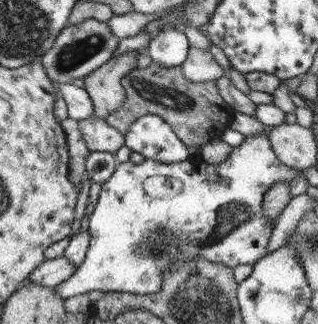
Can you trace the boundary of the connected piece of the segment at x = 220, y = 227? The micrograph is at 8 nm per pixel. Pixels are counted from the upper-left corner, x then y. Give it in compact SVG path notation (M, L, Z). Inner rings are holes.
M266 126L264 131L260 135L245 135L245 140L236 147L232 147L231 153L228 155L227 162L219 163L219 165L209 165L206 162L199 163L199 165L192 164L191 161L185 160L177 163L167 164L151 159L146 159L139 164L133 164L131 161L126 163L119 163L116 170L112 173L112 176L101 184L101 190L97 203L93 209L93 213L89 216L89 229L90 239L89 249L86 251L86 256L81 265L75 270L75 273L67 278L67 281L63 281L55 287L57 293L64 299L64 301L79 295L79 293L88 293L90 291L118 291L133 294L151 294L157 293L162 286L163 274L176 263L182 263L182 261L191 261L196 257L202 257L207 261L213 263L222 263L227 267L237 267L238 265L247 265L248 263L255 263L258 259L261 259L267 253L267 246L269 245L269 239L271 237L274 224L270 224L263 209L263 200L266 191L273 185L280 181L291 181L294 175L298 172L296 169L291 169L282 165L279 162L278 157L272 150L270 141L268 140L268 133L272 130L271 126ZM157 255L167 256L167 263L158 262L155 260Z

